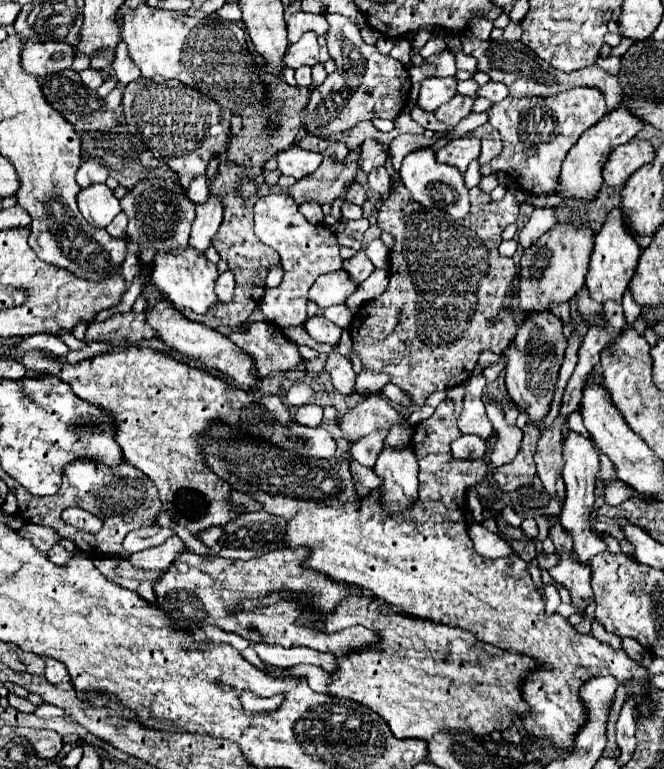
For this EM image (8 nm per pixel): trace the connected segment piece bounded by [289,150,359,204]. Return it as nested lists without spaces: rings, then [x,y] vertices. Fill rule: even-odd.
[[[359,150],[349,152],[349,162],[347,160],[335,162],[331,158],[325,158],[317,168],[317,172],[293,184],[293,188],[289,190],[293,200],[297,204],[303,204],[303,202],[325,204],[345,196],[345,192],[349,192],[349,184],[353,184],[355,180],[357,156],[359,156]]]

